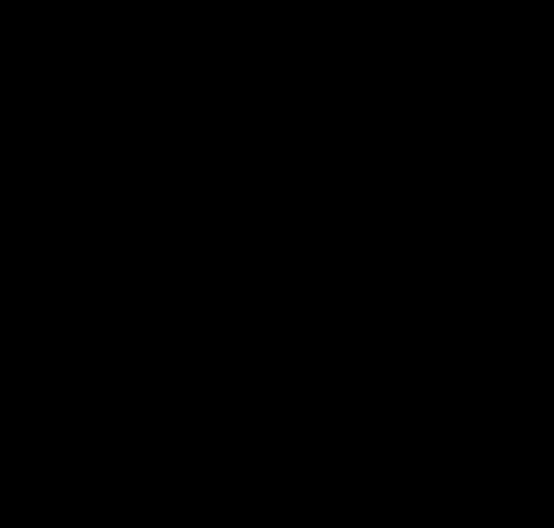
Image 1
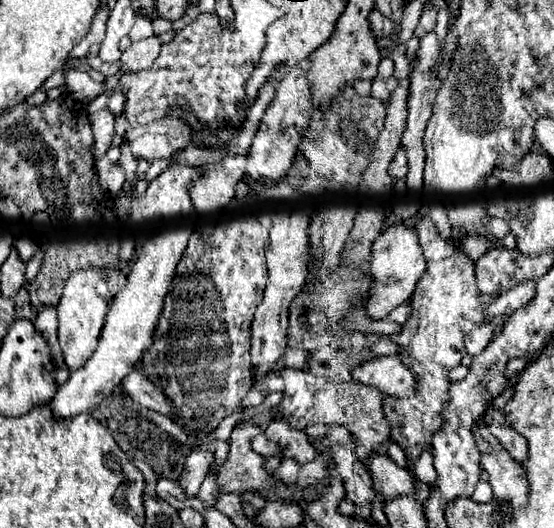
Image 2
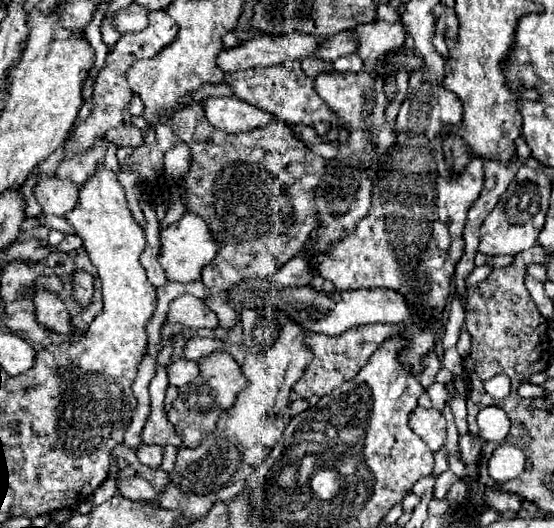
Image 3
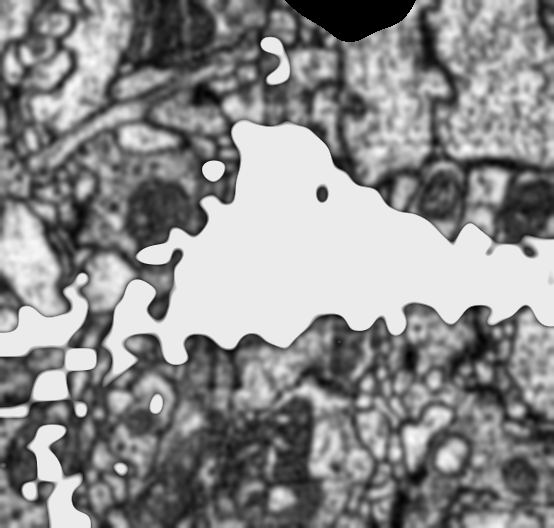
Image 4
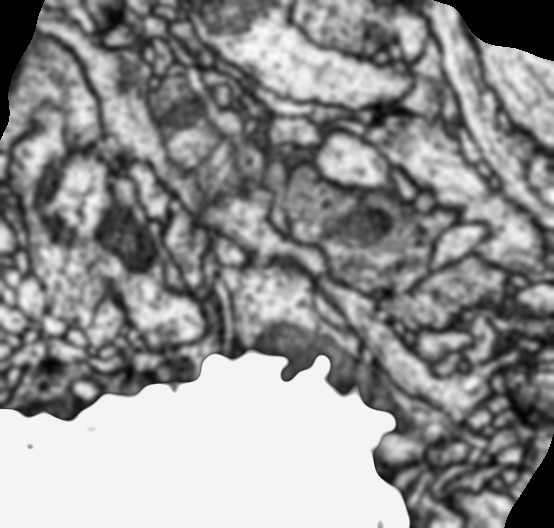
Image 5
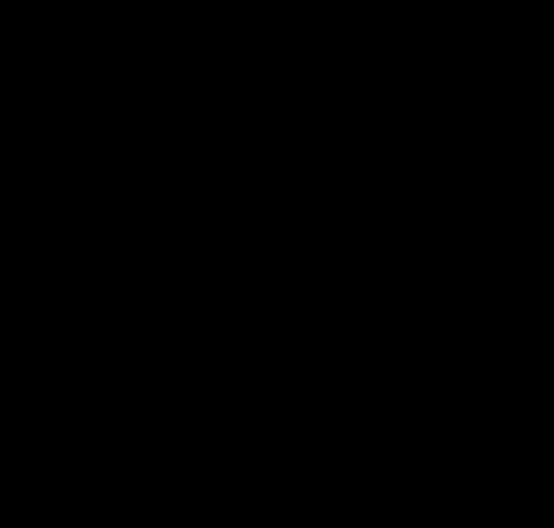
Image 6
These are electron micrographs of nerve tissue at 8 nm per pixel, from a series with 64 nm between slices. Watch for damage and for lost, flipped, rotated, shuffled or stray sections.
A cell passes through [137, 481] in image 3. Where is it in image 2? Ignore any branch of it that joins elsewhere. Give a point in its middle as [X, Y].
[382, 28]

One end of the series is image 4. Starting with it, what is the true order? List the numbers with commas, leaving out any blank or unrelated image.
4, 3, 5, 2

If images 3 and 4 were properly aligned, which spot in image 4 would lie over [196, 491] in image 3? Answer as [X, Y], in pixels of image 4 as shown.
[148, 517]

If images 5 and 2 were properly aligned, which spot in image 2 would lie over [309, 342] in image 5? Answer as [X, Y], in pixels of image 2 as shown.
[219, 325]

